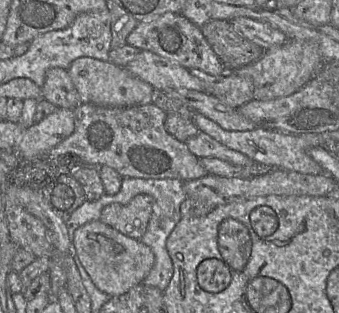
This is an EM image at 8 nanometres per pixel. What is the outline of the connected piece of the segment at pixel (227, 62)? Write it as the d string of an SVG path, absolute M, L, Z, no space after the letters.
M210 20L201 30L226 70L247 66L264 53L259 46L243 37L229 20Z

